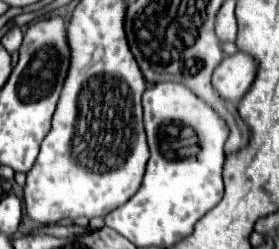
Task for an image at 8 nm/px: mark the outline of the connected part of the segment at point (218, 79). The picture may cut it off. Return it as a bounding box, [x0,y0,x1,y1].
[212,53,258,103]

